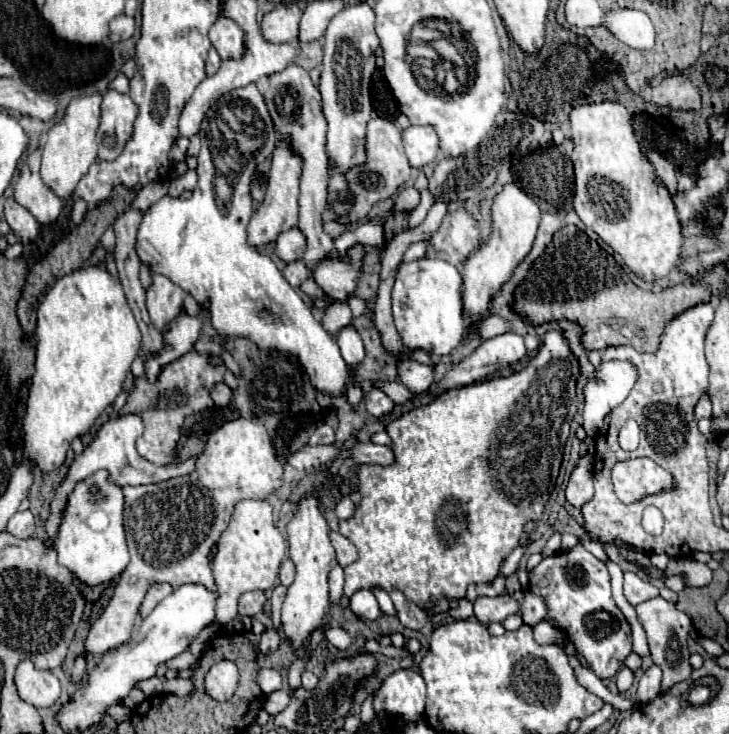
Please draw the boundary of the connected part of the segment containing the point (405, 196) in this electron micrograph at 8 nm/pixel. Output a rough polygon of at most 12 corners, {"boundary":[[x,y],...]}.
{"boundary":[[410,186],[398,194],[394,210],[414,210],[420,192]]}

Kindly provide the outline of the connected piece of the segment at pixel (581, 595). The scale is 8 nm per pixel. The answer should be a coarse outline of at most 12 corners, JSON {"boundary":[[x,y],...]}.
{"boundary":[[584,546],[544,558],[530,590],[590,670],[632,652],[604,562]]}

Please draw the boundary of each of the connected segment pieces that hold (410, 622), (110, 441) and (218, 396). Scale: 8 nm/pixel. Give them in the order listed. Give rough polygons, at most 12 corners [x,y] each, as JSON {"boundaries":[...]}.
{"boundaries":[[[400,590],[390,598],[406,628],[418,630],[426,624],[426,612],[406,600]],[[138,414],[106,420],[54,492],[44,522],[52,548],[76,484],[108,470],[116,486],[154,484],[190,474],[154,466],[136,452]],[[226,384],[212,390],[218,408],[226,408],[232,400],[232,390]]]}

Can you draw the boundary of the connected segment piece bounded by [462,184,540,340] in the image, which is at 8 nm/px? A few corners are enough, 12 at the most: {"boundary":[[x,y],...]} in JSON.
{"boundary":[[516,184],[462,266],[464,340],[532,250],[540,208]]}

